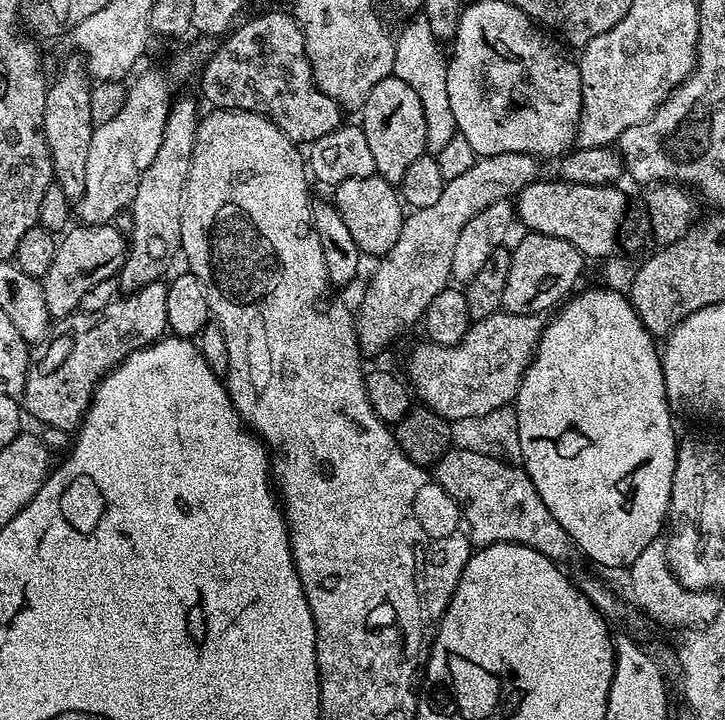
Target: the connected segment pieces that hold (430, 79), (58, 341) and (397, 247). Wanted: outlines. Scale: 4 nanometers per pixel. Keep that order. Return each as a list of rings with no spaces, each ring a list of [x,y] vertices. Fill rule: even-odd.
[[[416,14],[399,33],[395,33],[396,53],[392,75],[402,78],[413,88],[414,94],[422,101],[422,114],[426,114],[426,149],[437,154],[452,137],[457,134],[454,122],[454,110],[450,110],[450,94],[446,94],[446,74],[448,61],[442,49],[442,41],[430,30],[430,22],[426,22],[423,14]]]
[[[155,280],[142,286],[137,292],[121,295],[120,299],[110,302],[106,310],[77,310],[72,315],[63,317],[59,321],[58,331],[43,345],[44,353],[29,363],[28,377],[22,393],[23,411],[27,415],[29,412],[34,419],[41,420],[44,428],[57,428],[65,433],[79,429],[101,377],[122,363],[124,357],[131,352],[164,339],[168,332],[167,293],[167,283]],[[64,344],[68,344],[65,356]]]
[[[525,152],[481,156],[474,160],[470,170],[445,183],[438,202],[405,215],[398,242],[394,242],[392,249],[377,263],[380,265],[360,300],[360,309],[354,312],[356,342],[361,353],[380,352],[390,347],[400,332],[423,317],[432,299],[449,287],[454,246],[462,228],[491,203],[515,197],[527,184],[538,179],[541,172],[536,164],[539,164],[537,157]]]

